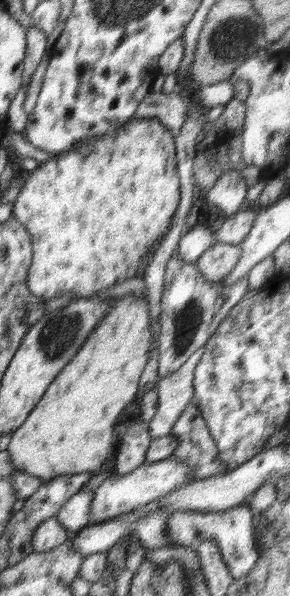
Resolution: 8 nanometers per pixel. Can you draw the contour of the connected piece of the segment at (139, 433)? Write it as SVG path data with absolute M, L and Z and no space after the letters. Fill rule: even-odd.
M140 417L131 421L117 448L117 462L113 475L124 475L141 466L151 441L147 423L144 423Z

